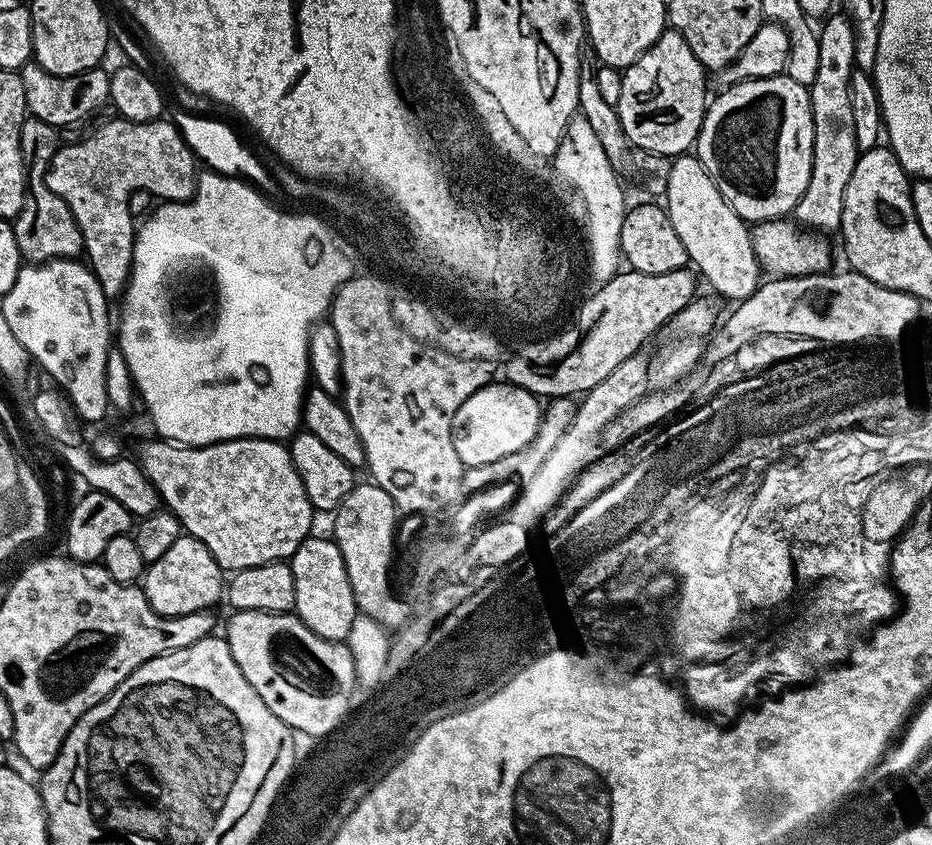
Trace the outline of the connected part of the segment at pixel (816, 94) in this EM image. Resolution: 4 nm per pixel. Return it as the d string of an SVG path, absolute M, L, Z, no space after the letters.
M829 15L823 21L824 29L821 27L818 32L818 74L814 74L814 82L810 85L814 122L812 173L794 209L797 225L823 234L835 233L839 229L846 186L850 186L850 174L854 174L858 155L854 138L854 110L850 110L850 78L856 68L854 34L851 20L836 15Z

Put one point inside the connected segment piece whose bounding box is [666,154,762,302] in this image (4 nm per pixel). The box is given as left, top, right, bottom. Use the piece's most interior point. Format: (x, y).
(718, 240)

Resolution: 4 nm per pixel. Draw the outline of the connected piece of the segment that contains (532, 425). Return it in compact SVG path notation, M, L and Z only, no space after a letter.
M489 382L470 394L452 419L454 450L458 450L458 458L469 468L497 462L522 450L539 428L542 404L538 397L510 383L496 383Z

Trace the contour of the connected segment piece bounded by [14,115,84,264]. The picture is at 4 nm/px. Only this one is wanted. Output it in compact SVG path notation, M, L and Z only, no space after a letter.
M29 115L20 128L20 152L26 165L26 191L22 210L14 218L14 227L21 257L34 264L45 264L48 260L75 260L84 251L82 230L78 230L78 222L74 222L70 206L66 206L66 202L62 202L62 198L54 194L44 181L48 163L54 158L57 147L57 129L37 116Z

